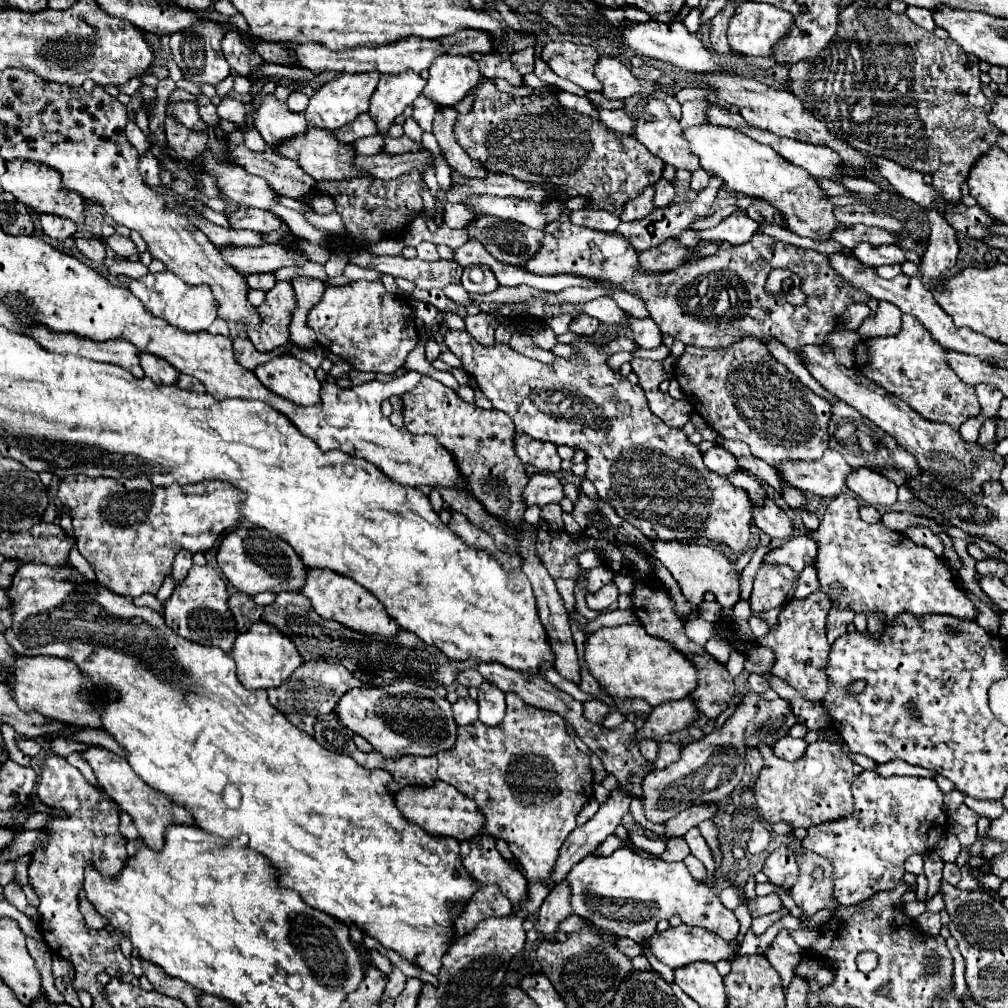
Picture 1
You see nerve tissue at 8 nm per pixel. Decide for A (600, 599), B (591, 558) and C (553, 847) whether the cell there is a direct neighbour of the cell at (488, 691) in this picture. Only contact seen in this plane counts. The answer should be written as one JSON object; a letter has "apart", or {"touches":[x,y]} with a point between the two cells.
{"A":"apart","B":"apart","C":{"touches":[503,716]}}

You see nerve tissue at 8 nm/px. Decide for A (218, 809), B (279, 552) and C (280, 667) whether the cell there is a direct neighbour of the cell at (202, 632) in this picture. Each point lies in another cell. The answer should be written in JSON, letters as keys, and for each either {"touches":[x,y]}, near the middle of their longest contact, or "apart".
{"A":{"touches":[191,640]},"B":{"touches":[224,578]},"C":{"touches":[233,644]}}

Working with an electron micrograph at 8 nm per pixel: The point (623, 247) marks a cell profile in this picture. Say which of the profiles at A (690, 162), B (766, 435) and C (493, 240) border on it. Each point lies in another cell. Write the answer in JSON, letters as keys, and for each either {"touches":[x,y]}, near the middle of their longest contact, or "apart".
{"A":"apart","B":{"touches":[730,345]},"C":{"touches":[537,250]}}

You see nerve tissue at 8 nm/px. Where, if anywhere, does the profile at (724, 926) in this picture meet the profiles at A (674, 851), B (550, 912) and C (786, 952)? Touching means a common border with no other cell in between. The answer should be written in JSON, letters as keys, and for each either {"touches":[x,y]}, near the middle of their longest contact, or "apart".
{"A":{"touches":[669,861]},"B":{"touches":[570,894]},"C":"apart"}

